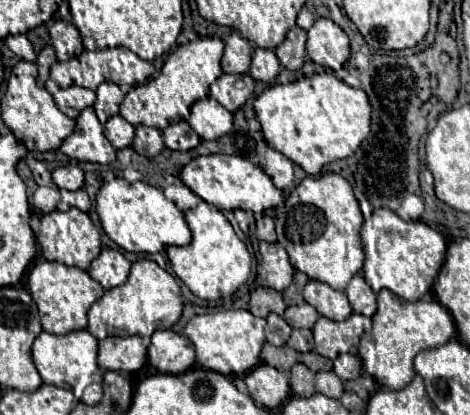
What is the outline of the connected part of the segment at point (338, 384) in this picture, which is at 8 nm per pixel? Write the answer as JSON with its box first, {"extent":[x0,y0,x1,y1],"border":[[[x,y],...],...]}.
{"extent":[316,372,342,398],"border":[[[316,372],[316,392],[328,398],[342,396],[342,380],[334,372]]]}

